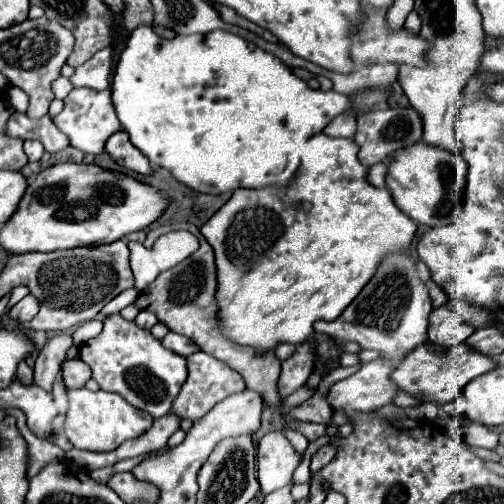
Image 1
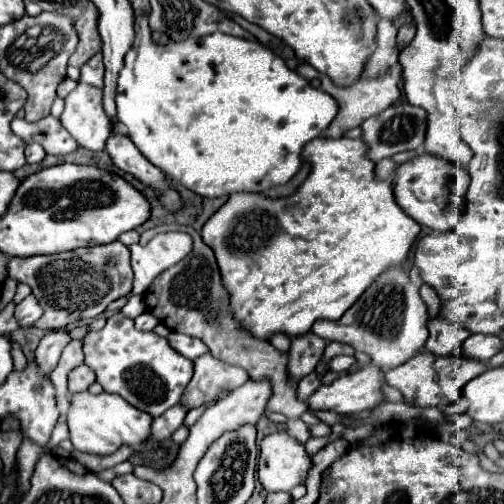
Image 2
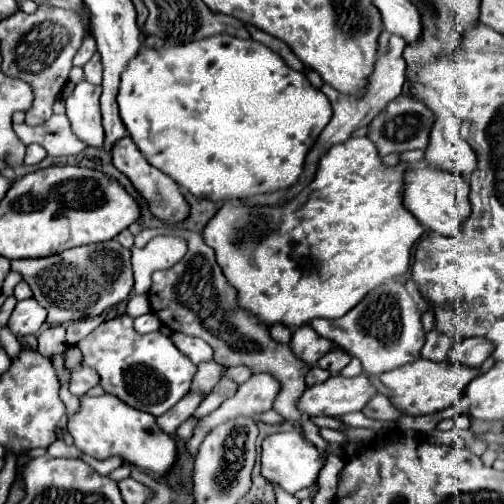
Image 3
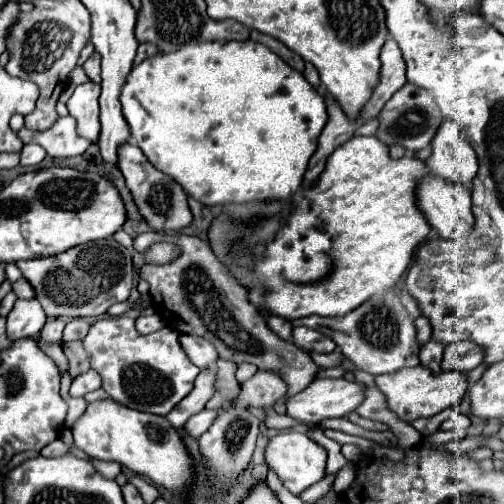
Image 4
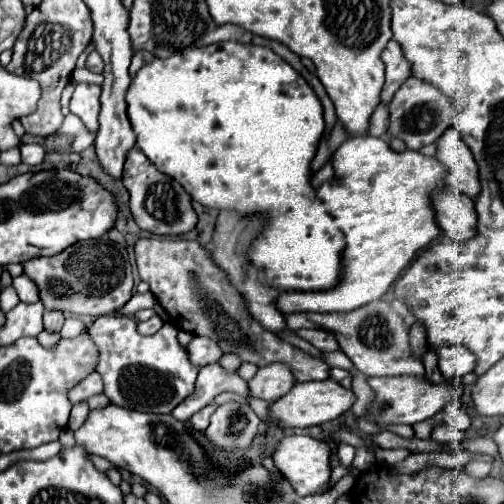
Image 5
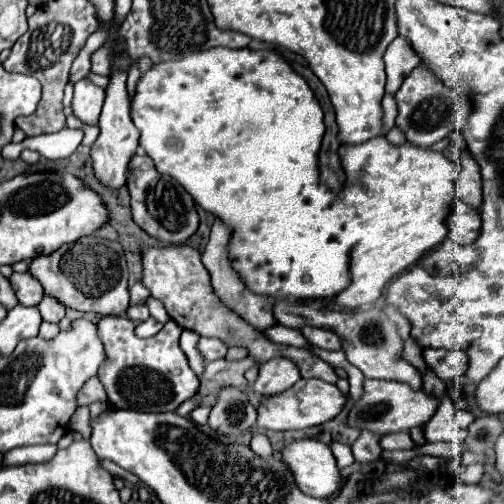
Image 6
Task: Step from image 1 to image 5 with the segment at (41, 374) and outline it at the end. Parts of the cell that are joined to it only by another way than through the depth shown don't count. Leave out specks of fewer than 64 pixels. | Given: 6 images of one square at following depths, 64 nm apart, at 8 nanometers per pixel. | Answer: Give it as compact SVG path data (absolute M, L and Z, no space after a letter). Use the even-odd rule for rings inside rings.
M44 310L44 328L58 332L64 324L64 314L60 310Z

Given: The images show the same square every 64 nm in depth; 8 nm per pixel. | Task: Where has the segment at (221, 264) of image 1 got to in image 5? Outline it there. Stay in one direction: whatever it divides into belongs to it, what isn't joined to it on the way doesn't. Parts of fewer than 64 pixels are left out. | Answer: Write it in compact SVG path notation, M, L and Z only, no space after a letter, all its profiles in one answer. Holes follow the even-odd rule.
M360 136L348 138L344 144L340 144L338 152L332 156L332 164L336 170L334 180L314 190L316 196L320 196L322 208L336 218L338 228L344 232L346 248L342 252L342 280L336 288L332 288L332 292L278 292L276 308L280 312L352 312L364 304L370 304L372 300L380 300L402 270L410 266L418 250L426 248L442 234L432 208L432 196L440 188L448 188L448 184L444 164L440 164L436 156L424 156L418 150L394 152L382 138Z

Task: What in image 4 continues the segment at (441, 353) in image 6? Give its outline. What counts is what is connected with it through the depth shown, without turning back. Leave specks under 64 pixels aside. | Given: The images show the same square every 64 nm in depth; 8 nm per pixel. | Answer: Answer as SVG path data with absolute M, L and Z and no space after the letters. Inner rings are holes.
M456 342L448 344L444 350L442 370L460 370L470 372L478 364L482 364L482 350L472 342Z

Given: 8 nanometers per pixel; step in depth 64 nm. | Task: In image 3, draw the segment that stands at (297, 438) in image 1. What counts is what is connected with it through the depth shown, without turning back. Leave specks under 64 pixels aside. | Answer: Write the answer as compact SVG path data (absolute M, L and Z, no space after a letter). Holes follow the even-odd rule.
M152 228L142 230L136 236L134 246L146 246L154 236L174 234L188 242L186 256L174 264L172 268L158 270L152 274L152 288L148 292L152 312L168 326L172 332L182 332L190 336L198 336L206 340L214 348L214 360L222 366L250 366L252 372L268 372L280 384L280 396L274 400L274 410L288 420L300 420L300 412L296 412L296 400L306 390L306 372L310 370L300 358L294 356L288 344L276 342L268 328L246 308L238 304L238 292L228 284L222 274L214 250L204 242L204 238L196 232L188 232L184 228Z

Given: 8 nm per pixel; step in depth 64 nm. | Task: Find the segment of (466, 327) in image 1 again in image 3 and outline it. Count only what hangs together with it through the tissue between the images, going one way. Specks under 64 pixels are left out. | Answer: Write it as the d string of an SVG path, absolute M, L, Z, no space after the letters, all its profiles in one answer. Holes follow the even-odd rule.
M432 330L426 336L426 344L422 348L422 358L432 360L432 362L442 362L442 360L446 360L452 344L456 344L456 342L458 342L458 338L450 338L450 336L440 334L438 330Z

